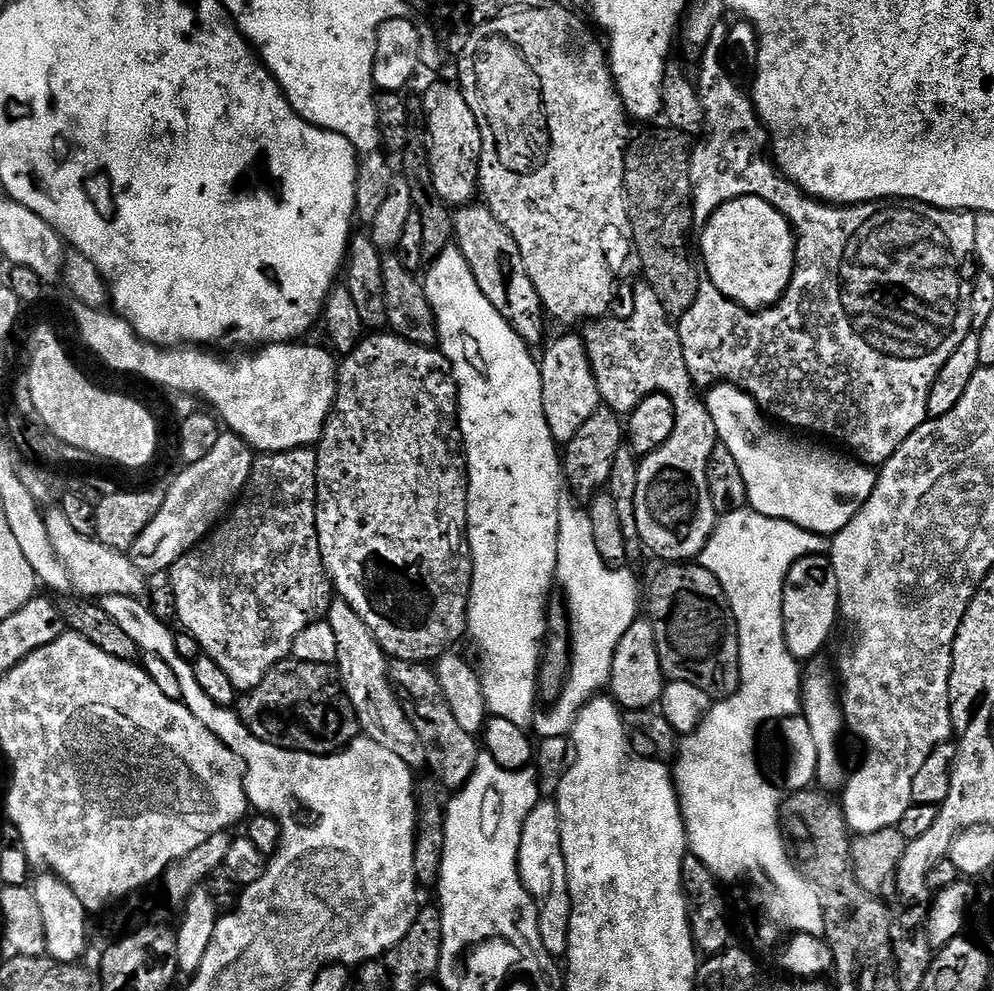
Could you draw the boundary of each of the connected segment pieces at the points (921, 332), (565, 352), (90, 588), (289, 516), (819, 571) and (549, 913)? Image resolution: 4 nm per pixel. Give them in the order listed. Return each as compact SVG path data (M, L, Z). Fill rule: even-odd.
M696 144L691 149L689 160L690 178L692 186L692 217L697 225L703 226L711 218L713 212L717 208L716 202L723 202L738 197L751 195L763 196L789 221L795 231L796 237L796 267L793 270L792 281L790 281L787 292L772 307L765 308L761 311L749 311L740 304L736 304L732 300L724 297L718 289L715 288L714 282L704 278L700 281L700 293L694 302L694 306L690 306L690 310L686 310L686 314L679 317L678 331L680 334L680 345L682 346L682 354L686 358L686 370L690 370L692 382L697 389L707 390L719 384L732 384L736 388L741 388L747 396L755 398L756 403L760 405L761 412L767 414L773 421L779 422L781 425L787 426L789 429L801 428L804 432L817 432L820 436L829 436L832 440L837 440L849 453L855 454L863 463L869 466L883 466L890 457L898 450L898 446L902 446L902 442L906 442L906 438L910 438L910 434L914 434L914 430L918 430L918 426L922 426L925 420L929 419L928 414L928 395L932 389L932 380L938 374L938 370L942 370L942 366L946 366L946 358L950 358L950 354L954 354L954 350L958 350L958 346L962 346L962 338L966 338L966 334L972 331L972 311L970 310L970 298L972 297L972 282L978 275L978 261L976 258L976 247L974 246L974 226L976 225L976 216L970 212L961 212L949 210L946 208L931 208L929 204L918 204L915 202L885 202L872 201L868 204L858 204L851 206L837 206L825 204L823 201L813 200L811 196L807 196L801 188L788 179L784 173L769 160L766 155L766 148L752 148L752 152L756 152L756 156L748 156L748 148L744 148L744 144L740 144L740 148L699 148Z
M583 335L564 336L550 344L543 349L544 357L541 355L538 360L542 378L542 410L546 410L546 426L550 426L552 439L557 445L566 446L578 430L590 422L590 414L602 407L602 401Z
M56 510L52 513L49 511L44 521L50 534L50 542L54 542L54 550L58 558L62 558L70 574L72 587L81 597L101 598L108 595L126 595L140 598L145 595L145 573L134 566L131 555L106 546L95 536L78 534L78 530L70 526L70 518L66 518L63 511Z
M295 448L293 452L260 454L255 457L254 464L257 477L272 480L272 492L260 492L249 500L241 499L211 535L180 556L170 569L179 627L198 638L201 653L218 662L218 666L226 670L230 682L244 694L257 688L268 672L292 656L294 638L298 638L306 625L327 617L334 599L316 529L315 451Z
M809 554L791 567L784 583L783 620L787 648L797 661L805 662L825 646L840 618L839 603L838 578L829 557Z
M541 799L526 818L524 832L521 834L520 853L517 858L522 882L536 903L538 934L542 946L546 946L546 950L553 958L567 957L572 899L568 889L566 858L562 854L560 811L551 799Z

